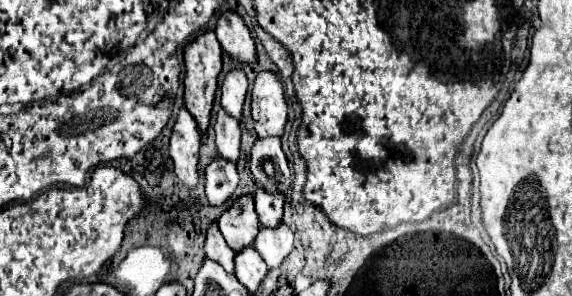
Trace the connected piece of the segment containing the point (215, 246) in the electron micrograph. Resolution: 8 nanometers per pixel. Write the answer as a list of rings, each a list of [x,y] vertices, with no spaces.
[[[212,221],[208,225],[208,231],[206,231],[206,243],[204,243],[204,251],[208,257],[212,257],[214,261],[218,261],[224,269],[228,269],[228,273],[232,273],[232,249],[228,249],[220,229],[218,229],[218,223]]]

